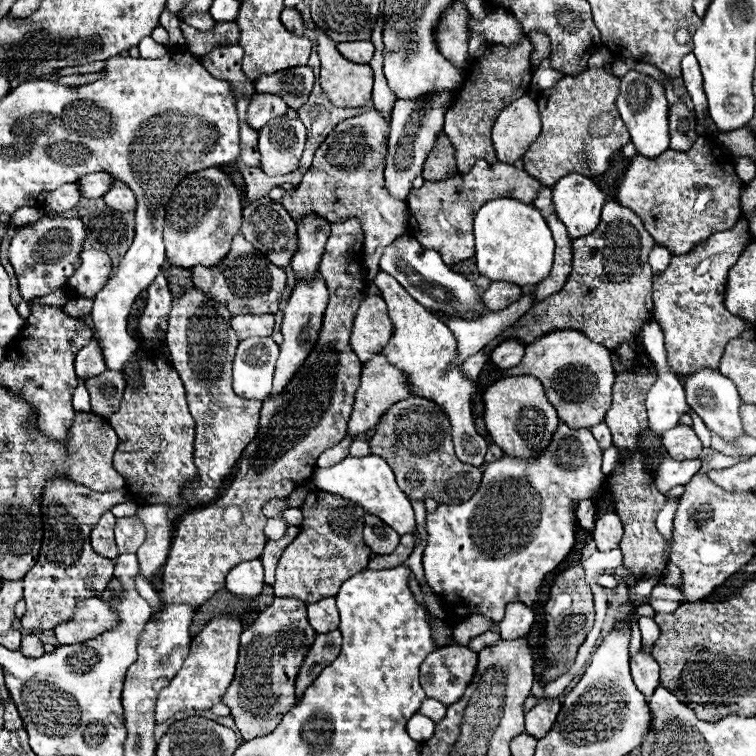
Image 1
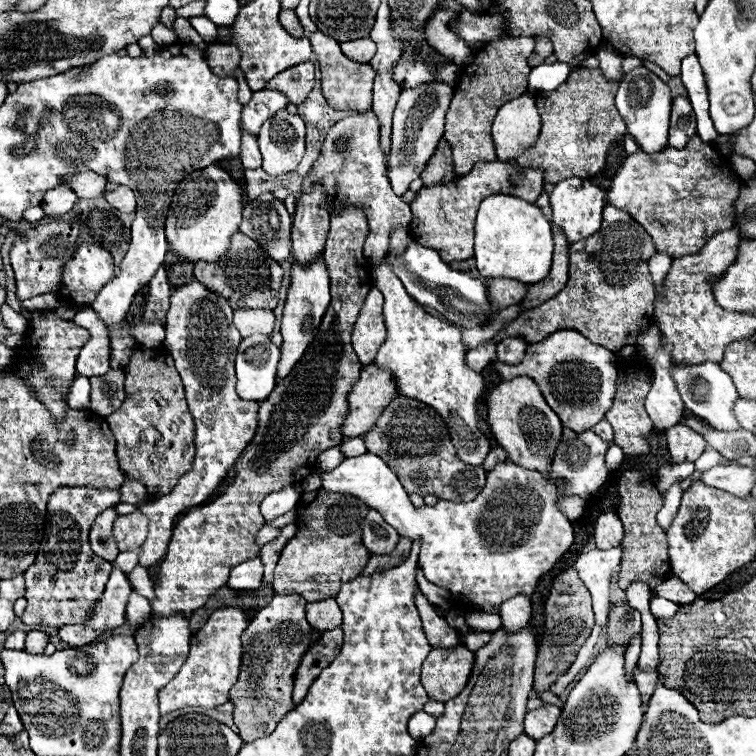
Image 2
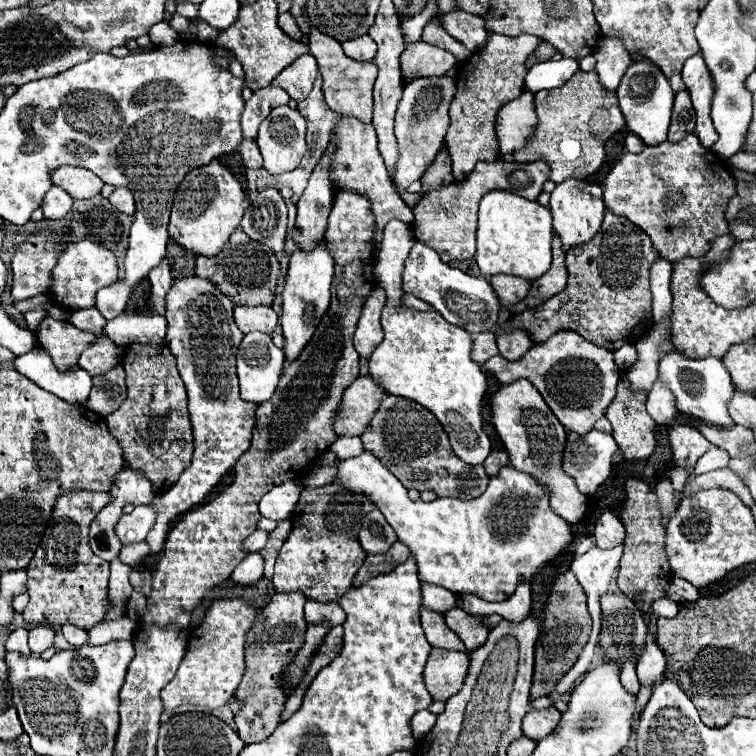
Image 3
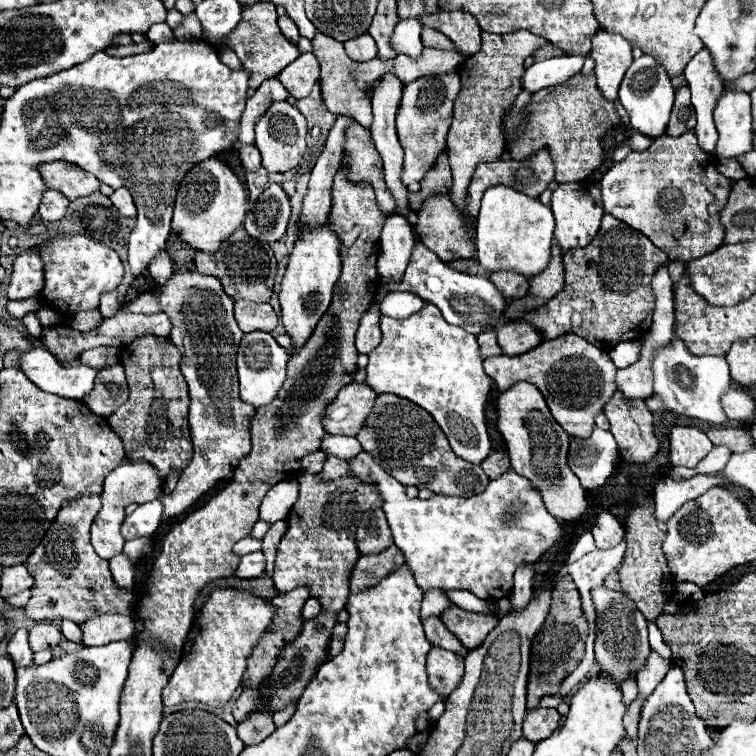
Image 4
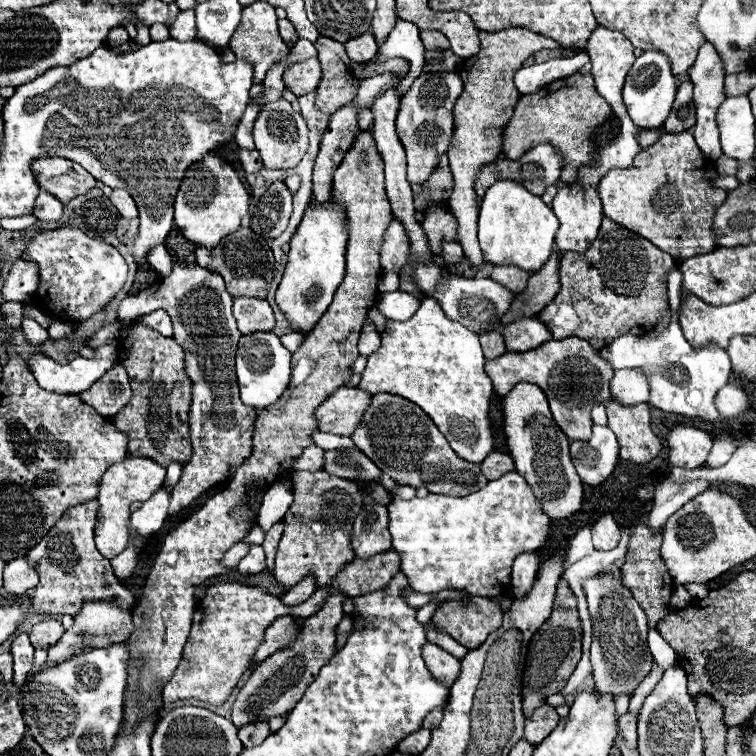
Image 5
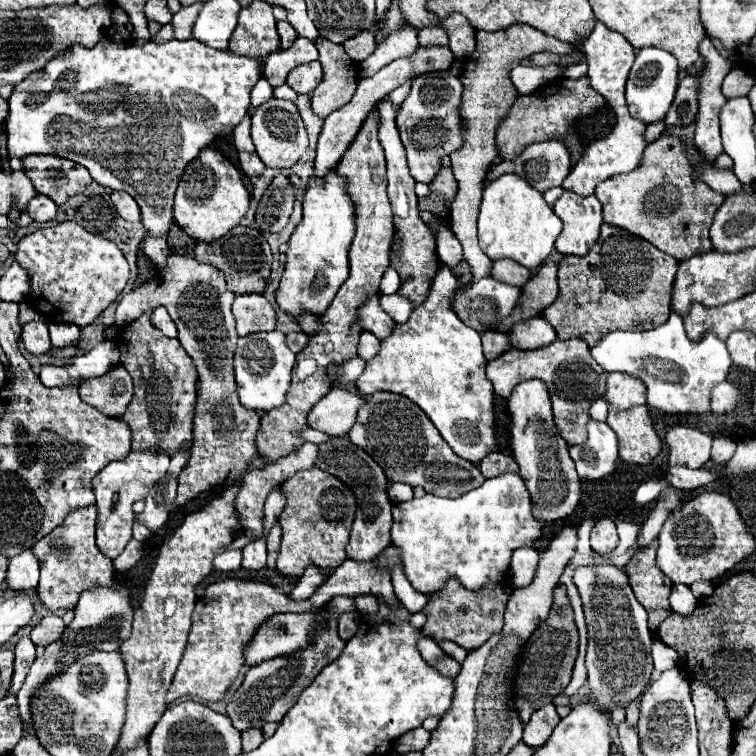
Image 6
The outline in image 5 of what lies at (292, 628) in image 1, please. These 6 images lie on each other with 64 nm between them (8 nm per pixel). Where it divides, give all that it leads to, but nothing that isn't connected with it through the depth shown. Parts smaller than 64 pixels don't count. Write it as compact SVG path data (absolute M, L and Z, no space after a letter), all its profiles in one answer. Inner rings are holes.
M308 576L304 582L300 582L300 584L296 584L294 588L290 588L280 600L282 600L282 604L298 606L298 604L302 604L304 600L308 600L308 598L314 594L314 590L316 590L316 580ZM258 720L258 722L252 722L252 724L246 724L246 726L238 728L238 738L248 748L262 744L262 740L266 736L270 736L270 728L268 728L266 720Z

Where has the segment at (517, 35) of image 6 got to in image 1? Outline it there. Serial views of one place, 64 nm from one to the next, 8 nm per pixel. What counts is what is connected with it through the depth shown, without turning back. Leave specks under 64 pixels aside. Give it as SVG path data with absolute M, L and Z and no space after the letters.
M524 40L516 48L504 48L500 44L492 44L486 48L484 56L478 58L472 68L466 70L466 80L460 90L460 98L452 110L446 112L444 132L456 148L456 164L460 172L468 172L476 160L496 160L496 150L492 142L492 126L498 114L514 100L526 96L532 80L532 64L530 64L532 46Z

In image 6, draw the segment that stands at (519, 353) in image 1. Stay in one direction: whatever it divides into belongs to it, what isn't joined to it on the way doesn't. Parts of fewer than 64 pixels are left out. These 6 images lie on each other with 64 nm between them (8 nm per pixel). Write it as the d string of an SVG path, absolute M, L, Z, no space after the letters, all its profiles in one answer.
M530 318L512 326L508 338L510 338L510 348L536 350L552 344L556 340L556 334L554 328L544 318Z

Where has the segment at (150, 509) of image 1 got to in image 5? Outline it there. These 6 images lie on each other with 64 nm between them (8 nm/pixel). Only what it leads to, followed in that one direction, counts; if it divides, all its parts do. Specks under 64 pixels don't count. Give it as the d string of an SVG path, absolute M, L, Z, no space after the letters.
M176 262L170 276L134 296L126 296L118 308L120 320L132 320L144 312L166 310L174 324L172 338L176 338L186 352L186 374L192 380L190 438L194 454L182 468L182 476L172 490L168 514L180 512L214 484L230 480L236 468L252 452L252 424L256 420L256 410L242 404L238 398L234 358L242 332L236 328L232 316L232 300L234 298L226 292L220 274L198 268L196 264L186 266Z

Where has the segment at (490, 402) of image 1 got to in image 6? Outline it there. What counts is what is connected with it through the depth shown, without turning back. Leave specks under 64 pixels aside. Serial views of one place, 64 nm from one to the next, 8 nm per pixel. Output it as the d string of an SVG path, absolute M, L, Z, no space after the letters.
M528 380L528 382L520 382L512 394L508 396L508 412L512 418L510 424L510 446L514 452L514 460L520 466L520 476L524 478L530 496L532 496L532 504L534 504L534 514L542 520L542 522L552 522L558 520L562 516L568 516L576 510L578 502L580 502L580 478L574 470L574 462L568 454L568 444L566 440L562 440L562 436L556 430L554 418L552 418L552 404L550 404L550 396L546 386L540 380Z

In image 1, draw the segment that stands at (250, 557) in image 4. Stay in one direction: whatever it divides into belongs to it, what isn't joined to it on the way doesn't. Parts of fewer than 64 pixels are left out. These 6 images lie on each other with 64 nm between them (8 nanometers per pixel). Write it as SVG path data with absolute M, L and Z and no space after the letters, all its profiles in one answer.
M248 560L236 564L226 576L226 590L238 598L250 600L262 592L264 570L260 560Z

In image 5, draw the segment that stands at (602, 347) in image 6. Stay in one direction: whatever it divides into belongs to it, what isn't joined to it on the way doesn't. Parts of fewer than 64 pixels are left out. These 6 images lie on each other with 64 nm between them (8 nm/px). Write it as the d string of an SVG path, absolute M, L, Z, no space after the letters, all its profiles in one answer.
M679 267L671 270L668 276L668 297L672 313L672 324L658 336L618 336L600 350L600 356L606 358L614 370L620 368L644 368L650 378L650 404L664 412L700 416L708 422L722 420L714 406L714 398L730 378L730 360L726 350L716 346L706 346L700 350L690 348L684 340L678 311L681 303L682 273Z

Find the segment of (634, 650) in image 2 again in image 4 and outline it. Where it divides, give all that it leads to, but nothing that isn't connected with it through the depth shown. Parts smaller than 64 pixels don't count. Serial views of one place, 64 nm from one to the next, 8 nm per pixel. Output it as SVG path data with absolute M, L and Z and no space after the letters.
M630 672L630 674L626 674L626 678L622 680L622 694L624 694L624 704L628 706L636 696L638 696L638 686L636 686L636 678L634 678L634 674Z

